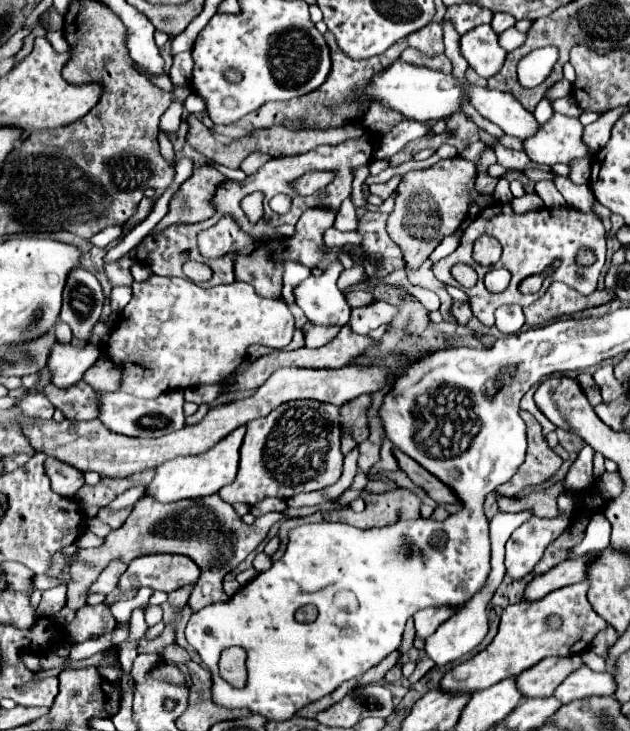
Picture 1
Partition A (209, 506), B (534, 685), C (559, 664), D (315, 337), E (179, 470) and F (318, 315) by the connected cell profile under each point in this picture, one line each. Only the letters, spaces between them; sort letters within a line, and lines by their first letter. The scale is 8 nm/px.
A
B C
D
E
F

